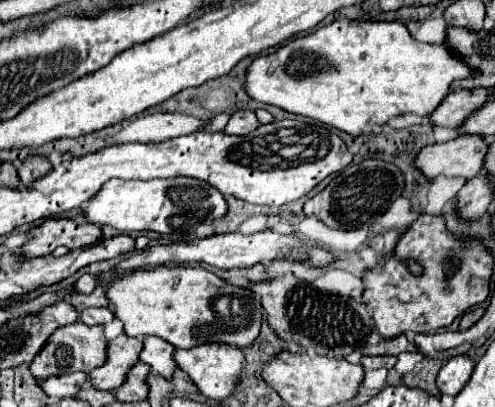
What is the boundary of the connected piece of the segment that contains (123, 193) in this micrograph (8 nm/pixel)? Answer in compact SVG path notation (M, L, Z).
M156 178L156 180L108 180L96 196L82 208L82 218L98 224L112 226L120 232L154 230L158 234L192 234L200 222L222 218L228 210L224 196L202 180L192 178Z

